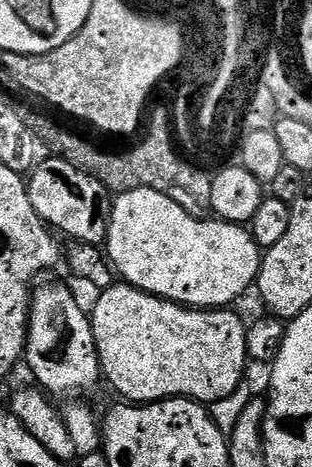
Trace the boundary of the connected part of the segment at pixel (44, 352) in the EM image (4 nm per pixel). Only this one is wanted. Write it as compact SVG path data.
M42 285L33 292L32 305L28 308L23 360L26 365L28 361L29 371L36 376L35 384L45 393L56 399L68 396L76 399L79 393L90 392L102 381L92 318L66 286Z

